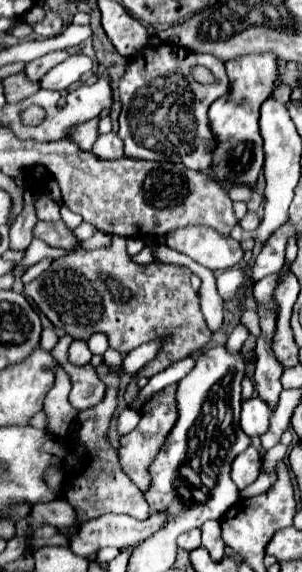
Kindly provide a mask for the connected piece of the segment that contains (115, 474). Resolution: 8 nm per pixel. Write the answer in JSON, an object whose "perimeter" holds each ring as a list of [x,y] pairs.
{"perimeter":[[[100,364],[96,372],[98,372],[98,378],[106,384],[106,396],[94,408],[78,412],[78,444],[86,448],[86,454],[90,458],[90,470],[76,476],[66,486],[64,498],[72,504],[80,522],[86,522],[90,518],[98,518],[104,514],[128,514],[128,516],[134,516],[136,520],[146,520],[150,516],[148,504],[142,498],[142,492],[122,472],[118,454],[106,440],[108,424],[118,404],[118,374],[112,374],[104,364]]]}

